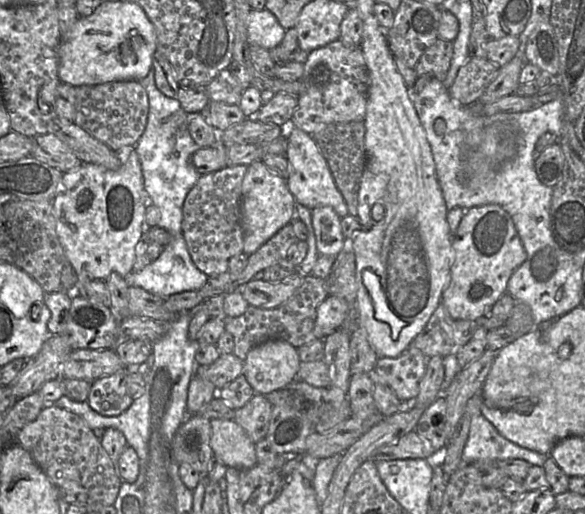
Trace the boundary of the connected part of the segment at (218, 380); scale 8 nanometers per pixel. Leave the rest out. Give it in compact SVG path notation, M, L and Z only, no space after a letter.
M232 353L221 355L215 363L209 366L197 365L195 375L210 381L217 390L220 390L243 374L243 371L244 361Z

